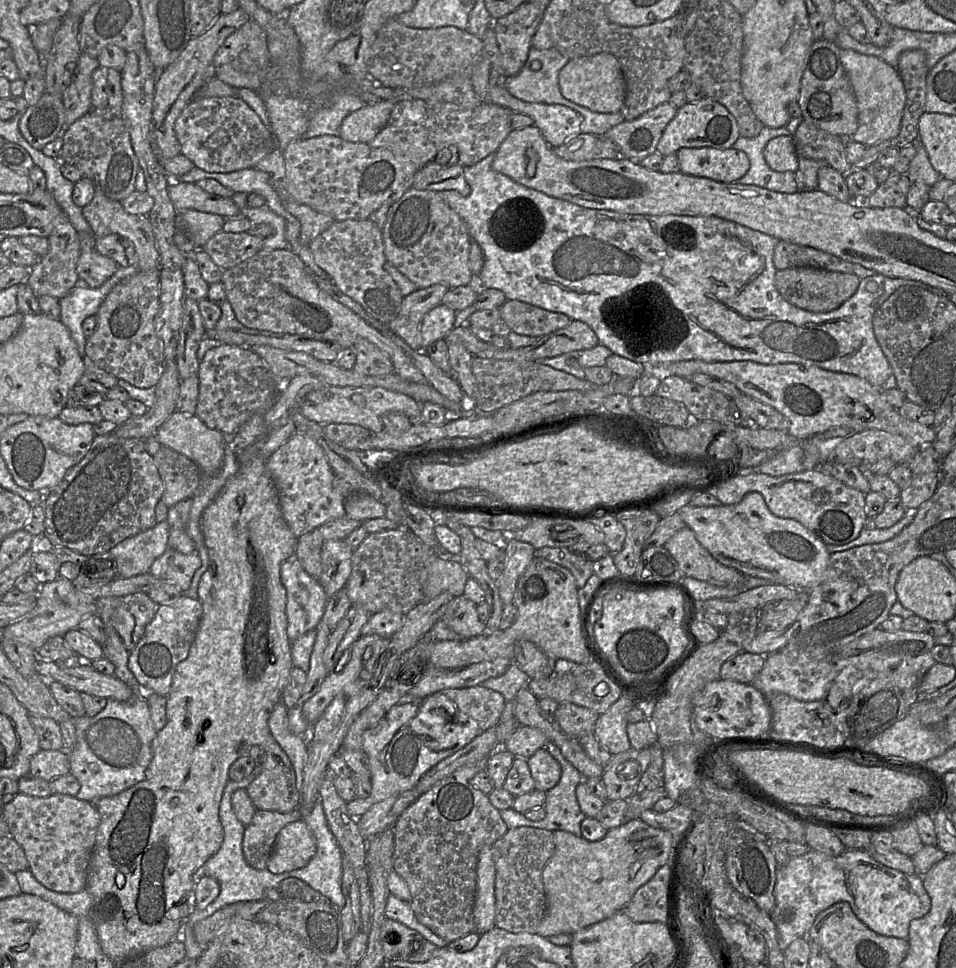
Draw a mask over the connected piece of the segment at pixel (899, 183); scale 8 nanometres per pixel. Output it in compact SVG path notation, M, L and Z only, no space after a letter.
M892 172L888 179L879 184L876 191L865 204L870 208L902 208L907 207L907 194L912 181L906 174Z

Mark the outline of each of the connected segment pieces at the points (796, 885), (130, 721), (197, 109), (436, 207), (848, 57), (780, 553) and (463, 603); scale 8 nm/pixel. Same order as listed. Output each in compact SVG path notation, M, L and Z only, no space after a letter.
M847 849L839 856L809 850L802 856L790 857L787 864L777 865L774 897L775 907L770 916L776 926L783 952L795 939L807 937L817 915L837 902L849 903L854 914L872 931L906 940L910 922L925 916L931 908L931 899L923 886L922 876L888 868L874 860L866 851L856 849Z
M112 597L97 600L98 614L106 624L107 640L102 644L103 657L114 666L114 676L127 684L133 694L128 701L107 699L106 706L94 716L83 716L74 720L76 743L68 753L70 772L80 783L76 798L91 803L107 796L114 796L145 780L145 770L152 759L152 742L156 736L146 692L138 684L128 668L129 651L124 647L117 632L109 623L117 601Z
M237 97L194 98L175 121L182 155L207 172L230 173L255 168L276 147L276 139L253 110Z
M414 187L408 189L390 206L381 232L387 261L416 284L418 289L434 284L443 284L449 289L469 285L473 275L469 267L471 238L463 220L449 207L440 192L418 190Z
M841 49L840 60L849 77L857 101L858 128L852 136L852 140L870 147L896 137L900 131L906 104L905 88L896 68L877 57L850 49Z
M749 492L737 504L719 506L686 505L677 511L696 535L699 543L721 564L734 568L744 576L766 579L770 583L810 590L823 579L830 554L826 544L813 532L794 519L774 515L758 492Z
M463 595L454 597L448 604L442 619L447 626L456 632L462 639L470 639L486 633L487 625L482 622L476 610L477 604Z

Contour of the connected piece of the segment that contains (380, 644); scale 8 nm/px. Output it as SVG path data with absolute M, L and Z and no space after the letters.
M376 634L361 635L354 642L346 663L344 664L342 657L335 665L335 671L327 674L319 690L302 704L302 715L310 726L314 725L322 716L327 706L337 695L343 694L346 698L349 698L366 688L376 688L379 676L377 662L383 658L383 653L387 651L389 643L390 638L383 638Z

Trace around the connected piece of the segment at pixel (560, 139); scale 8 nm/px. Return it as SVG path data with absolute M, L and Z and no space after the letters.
M501 83L489 91L490 102L530 116L547 143L558 147L581 133L583 117L573 109L561 104L525 102L514 96Z

